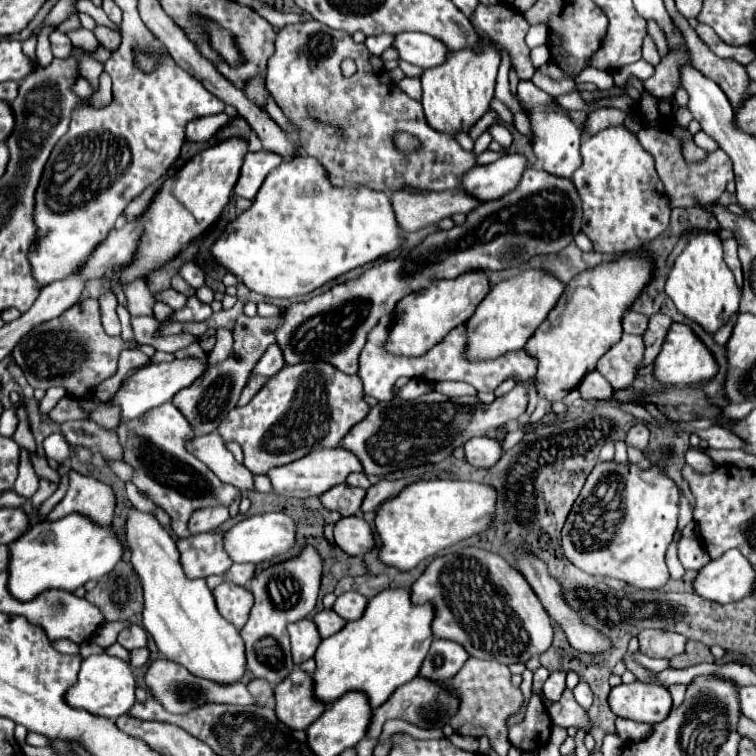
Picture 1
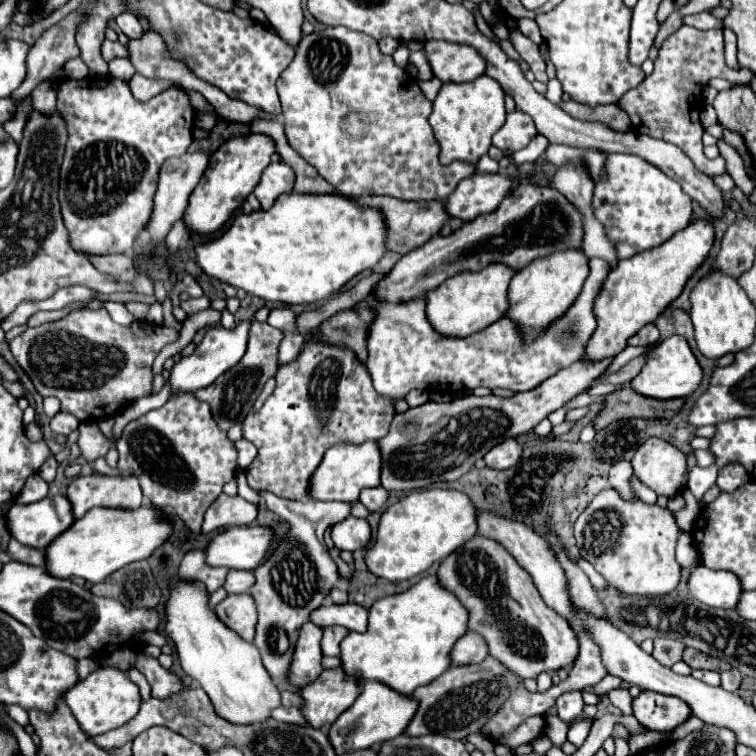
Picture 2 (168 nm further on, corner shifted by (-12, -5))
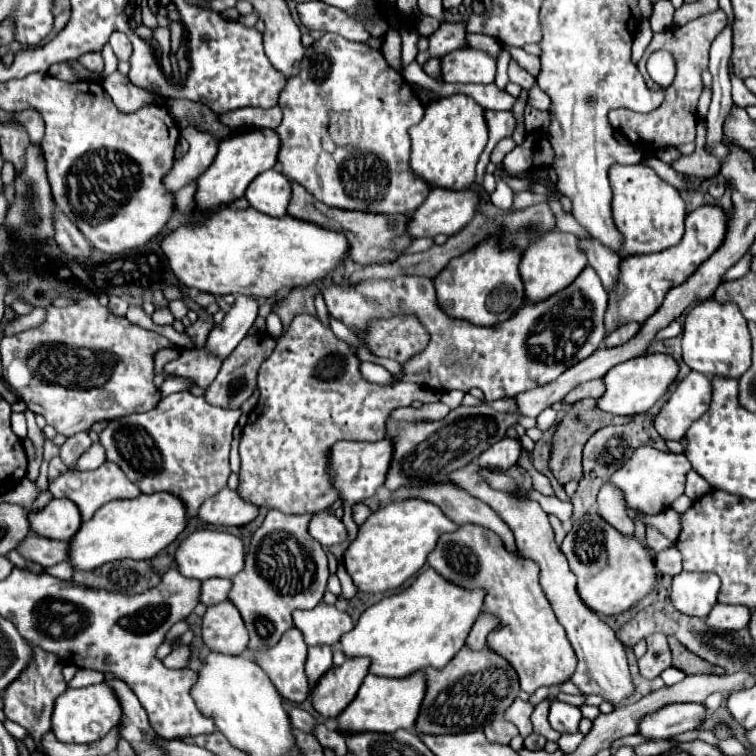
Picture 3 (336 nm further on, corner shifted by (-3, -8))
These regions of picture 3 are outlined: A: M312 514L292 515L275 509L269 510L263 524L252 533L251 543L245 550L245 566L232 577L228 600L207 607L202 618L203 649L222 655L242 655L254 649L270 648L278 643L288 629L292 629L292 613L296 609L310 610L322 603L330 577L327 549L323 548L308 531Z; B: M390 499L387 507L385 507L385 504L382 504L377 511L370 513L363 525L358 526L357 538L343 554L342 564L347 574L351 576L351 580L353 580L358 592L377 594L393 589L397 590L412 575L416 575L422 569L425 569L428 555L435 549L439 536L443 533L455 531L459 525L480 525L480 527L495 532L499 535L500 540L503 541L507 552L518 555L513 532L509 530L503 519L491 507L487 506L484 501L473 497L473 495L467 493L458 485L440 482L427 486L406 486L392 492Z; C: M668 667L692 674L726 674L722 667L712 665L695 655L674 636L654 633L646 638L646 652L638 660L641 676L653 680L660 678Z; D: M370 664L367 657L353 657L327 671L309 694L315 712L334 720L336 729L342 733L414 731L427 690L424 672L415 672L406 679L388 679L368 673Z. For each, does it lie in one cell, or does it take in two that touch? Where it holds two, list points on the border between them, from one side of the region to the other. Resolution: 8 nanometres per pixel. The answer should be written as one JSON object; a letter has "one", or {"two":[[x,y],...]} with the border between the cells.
{"A":{"two":[[227,600],[238,611],[243,621],[248,634],[248,650]]},"B":{"two":[[391,500],[411,497],[429,500],[436,504],[458,525]]},"C":{"two":[[667,636],[670,651],[672,666]]},"D":{"two":[[368,673],[362,680],[354,697],[334,720]]}}

